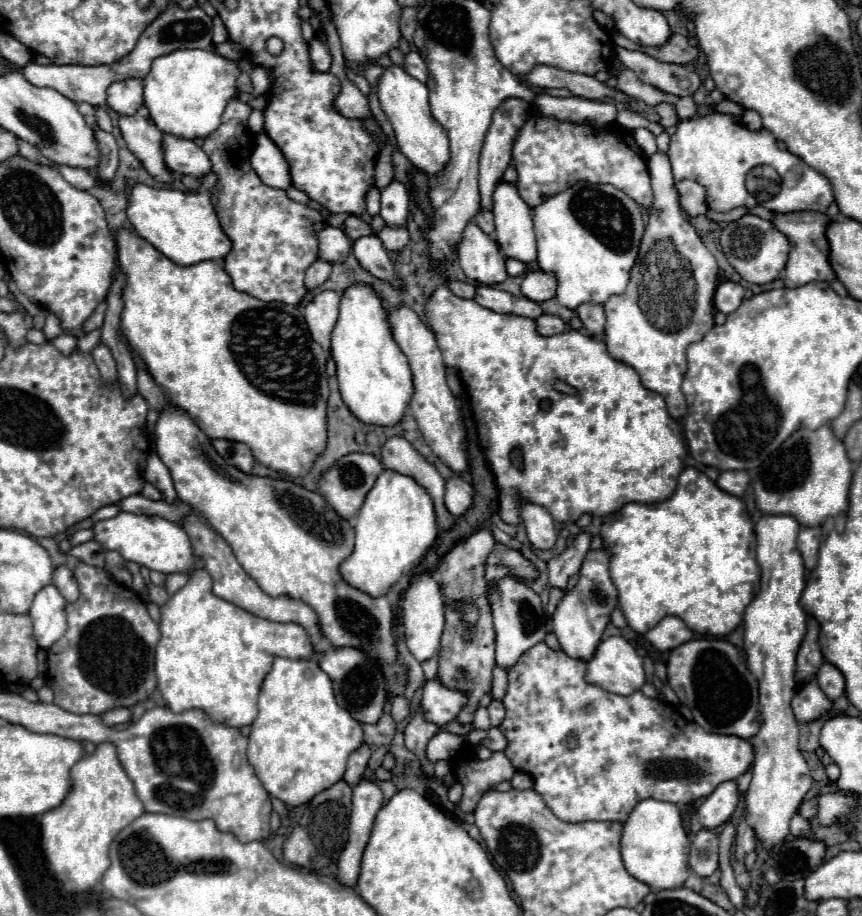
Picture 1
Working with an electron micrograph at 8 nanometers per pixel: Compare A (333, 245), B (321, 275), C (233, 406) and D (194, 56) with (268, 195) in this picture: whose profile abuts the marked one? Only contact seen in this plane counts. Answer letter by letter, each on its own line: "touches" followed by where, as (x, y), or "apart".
A: touches (318, 239)
B: touches (304, 276)
C: touches (253, 295)
D: touches (221, 118)

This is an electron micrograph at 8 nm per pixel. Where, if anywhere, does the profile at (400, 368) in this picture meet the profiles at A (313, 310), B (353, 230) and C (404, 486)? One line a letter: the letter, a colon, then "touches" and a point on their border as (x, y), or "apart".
A: touches (335, 323)
B: apart
C: apart

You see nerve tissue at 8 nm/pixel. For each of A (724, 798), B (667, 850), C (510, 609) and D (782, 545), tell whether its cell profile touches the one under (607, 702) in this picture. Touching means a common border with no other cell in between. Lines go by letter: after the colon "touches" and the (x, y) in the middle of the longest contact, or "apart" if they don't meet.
A: touches (716, 787)
B: touches (646, 799)
C: touches (524, 653)
D: touches (752, 754)

